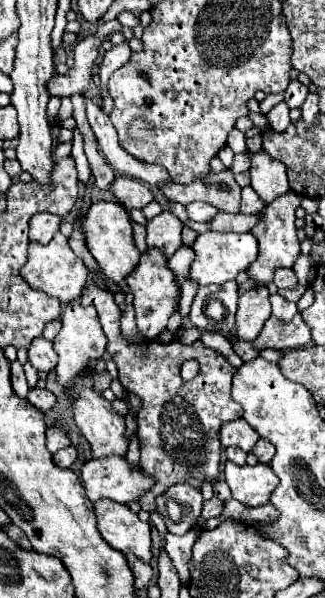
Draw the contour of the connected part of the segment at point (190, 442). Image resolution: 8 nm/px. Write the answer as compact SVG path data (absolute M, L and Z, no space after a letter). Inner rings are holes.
M88 286L82 292L82 304L94 304L100 316L102 330L108 338L108 352L112 354L114 362L118 364L118 378L122 386L126 388L128 394L136 394L142 400L140 410L136 412L136 422L138 422L138 440L140 440L140 466L146 466L146 472L150 472L156 480L154 488L148 492L148 496L142 496L140 506L146 512L154 512L154 500L166 492L166 488L178 484L178 482L190 482L194 486L200 486L204 478L216 478L218 476L218 464L220 464L220 440L218 440L218 428L226 420L236 420L242 416L242 406L232 400L230 396L230 386L232 386L232 376L236 368L230 366L230 362L216 350L206 348L200 340L194 344L182 344L180 340L172 340L168 344L162 342L130 342L124 340L120 334L120 316L122 310L114 302L114 296L108 292L102 292L100 288ZM186 360L196 360L200 364L200 370L194 380L184 382L180 376L180 368Z

